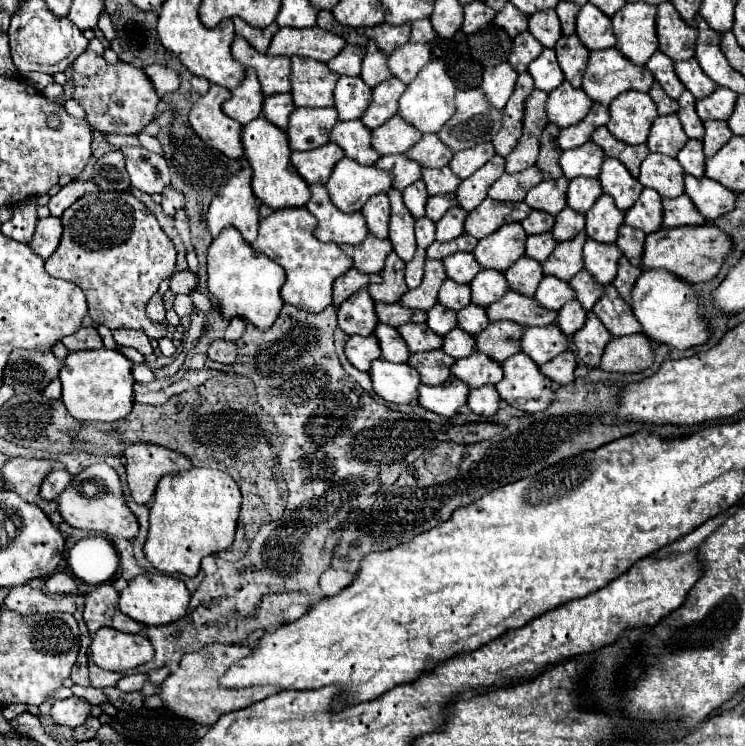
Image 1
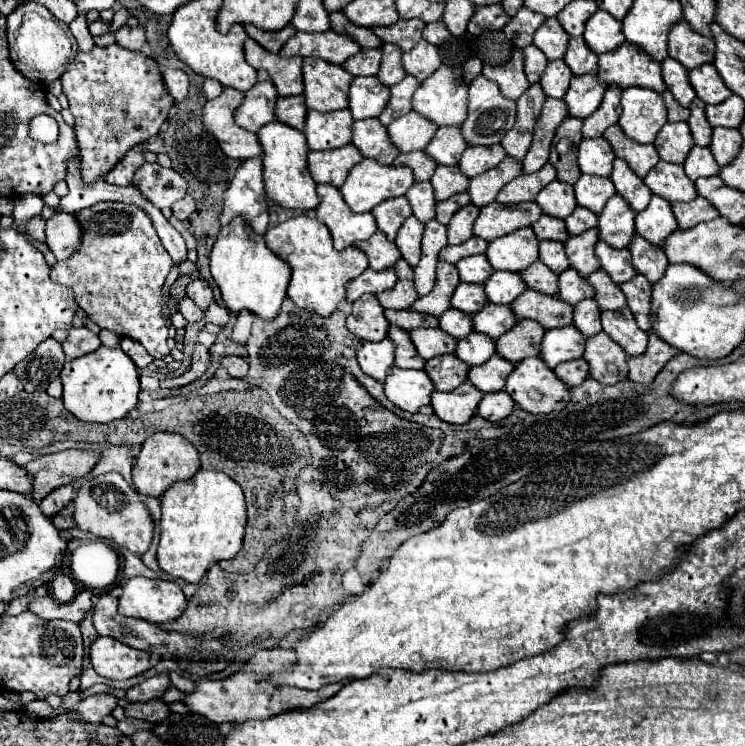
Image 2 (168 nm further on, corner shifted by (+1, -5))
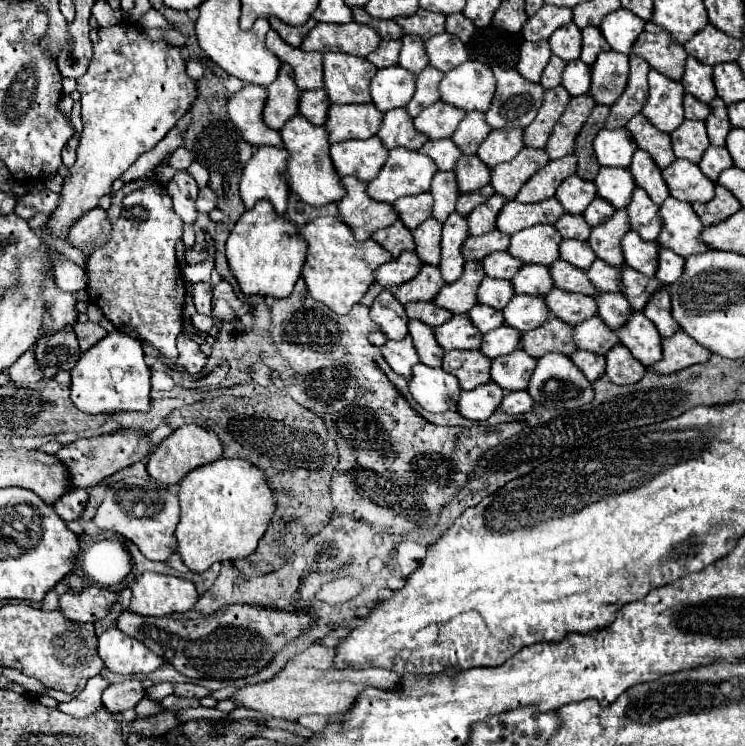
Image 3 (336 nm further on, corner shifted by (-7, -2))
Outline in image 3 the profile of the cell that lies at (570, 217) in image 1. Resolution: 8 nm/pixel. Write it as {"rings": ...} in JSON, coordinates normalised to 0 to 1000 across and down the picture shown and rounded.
{"rings":[[[799,265],[799,268],[788,276],[788,282],[783,284],[783,292],[785,292],[785,298],[788,298],[791,303],[801,303],[801,300],[807,300],[807,298],[815,298],[815,295],[823,290],[823,284],[826,284],[826,279],[817,276],[817,271],[812,271],[809,265]]]}

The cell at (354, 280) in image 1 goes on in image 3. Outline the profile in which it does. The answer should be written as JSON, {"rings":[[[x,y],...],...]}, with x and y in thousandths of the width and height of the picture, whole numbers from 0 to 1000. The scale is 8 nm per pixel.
{"rings":[[[538,338],[536,346],[509,357],[509,362],[503,367],[503,381],[514,383],[514,386],[536,383],[536,381],[557,373],[562,359],[565,359],[565,349],[560,346],[557,338]]]}

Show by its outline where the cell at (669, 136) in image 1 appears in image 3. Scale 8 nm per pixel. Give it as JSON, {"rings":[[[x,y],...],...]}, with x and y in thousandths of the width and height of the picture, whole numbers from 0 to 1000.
{"rings":[[[919,161],[909,174],[901,180],[903,204],[909,212],[919,212],[925,217],[938,217],[944,204],[952,196],[952,185],[946,177],[946,166],[941,161]]]}

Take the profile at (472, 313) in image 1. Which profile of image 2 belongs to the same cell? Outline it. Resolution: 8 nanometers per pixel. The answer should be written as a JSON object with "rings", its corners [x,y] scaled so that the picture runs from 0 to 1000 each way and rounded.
{"rings":[[[654,406],[643,420],[635,422],[635,433],[638,433],[638,444],[667,454],[694,433],[694,425],[686,409]]]}

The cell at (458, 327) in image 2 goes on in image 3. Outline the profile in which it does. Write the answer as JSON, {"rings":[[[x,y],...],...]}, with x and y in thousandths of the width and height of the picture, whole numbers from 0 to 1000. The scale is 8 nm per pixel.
{"rings":[[[638,408],[630,418],[627,418],[630,429],[635,432],[635,437],[651,448],[662,440],[670,440],[675,432],[672,432],[672,418],[670,416],[662,416],[659,410],[651,410],[651,408]]]}

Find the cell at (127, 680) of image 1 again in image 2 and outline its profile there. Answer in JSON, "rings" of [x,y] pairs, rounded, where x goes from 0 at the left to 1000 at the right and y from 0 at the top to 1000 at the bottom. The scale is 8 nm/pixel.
{"rings":[[[216,902],[216,905],[208,905],[208,908],[203,908],[203,910],[181,918],[181,921],[176,921],[168,934],[170,934],[173,940],[179,940],[179,942],[184,942],[184,940],[195,942],[195,940],[200,940],[200,937],[219,934],[219,929],[221,929],[230,918],[232,918],[232,916],[227,913],[227,905]]]}

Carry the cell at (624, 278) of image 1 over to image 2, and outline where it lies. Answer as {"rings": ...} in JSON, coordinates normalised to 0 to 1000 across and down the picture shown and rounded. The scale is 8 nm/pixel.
{"rings":[[[855,369],[852,374],[842,377],[834,382],[834,390],[839,393],[842,398],[842,406],[844,406],[844,414],[850,417],[852,428],[855,428],[855,436],[863,441],[863,444],[874,444],[874,414],[871,414],[871,398],[874,398],[874,379],[863,371],[863,369]]]}

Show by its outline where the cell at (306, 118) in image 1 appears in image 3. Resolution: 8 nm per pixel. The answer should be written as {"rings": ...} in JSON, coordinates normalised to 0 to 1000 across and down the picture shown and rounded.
{"rings":[[[444,139],[436,174],[442,180],[442,193],[463,190],[474,185],[495,185],[506,180],[506,169],[511,166],[511,150],[498,139],[474,139],[474,142],[452,142]]]}

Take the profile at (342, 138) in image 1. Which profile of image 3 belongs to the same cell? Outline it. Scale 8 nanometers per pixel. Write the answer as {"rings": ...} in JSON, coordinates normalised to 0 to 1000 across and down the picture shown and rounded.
{"rings":[[[530,145],[514,153],[506,185],[514,190],[519,201],[525,198],[546,198],[562,201],[573,188],[554,172],[554,161],[544,153],[544,145]]]}

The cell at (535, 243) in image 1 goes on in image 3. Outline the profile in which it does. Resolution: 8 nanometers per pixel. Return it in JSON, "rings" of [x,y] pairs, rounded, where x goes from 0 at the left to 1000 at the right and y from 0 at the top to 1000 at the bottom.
{"rings":[[[756,322],[750,327],[750,343],[753,343],[753,349],[758,349],[780,362],[788,362],[799,349],[799,340],[796,340],[796,335],[791,335],[791,327],[780,324],[780,322]]]}

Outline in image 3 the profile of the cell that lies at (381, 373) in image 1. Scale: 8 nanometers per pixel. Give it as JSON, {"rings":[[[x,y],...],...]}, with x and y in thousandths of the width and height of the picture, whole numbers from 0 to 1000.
{"rings":[[[557,488],[549,509],[549,525],[573,552],[600,552],[613,544],[613,509],[595,493]]]}

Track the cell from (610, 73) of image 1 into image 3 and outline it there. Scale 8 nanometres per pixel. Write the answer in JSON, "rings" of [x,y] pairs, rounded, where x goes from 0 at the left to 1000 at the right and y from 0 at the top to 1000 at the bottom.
{"rings":[[[866,32],[866,40],[852,54],[844,75],[863,78],[877,94],[887,97],[895,105],[914,107],[917,91],[919,91],[919,67],[909,56],[898,56],[898,46],[887,40],[885,35]]]}

